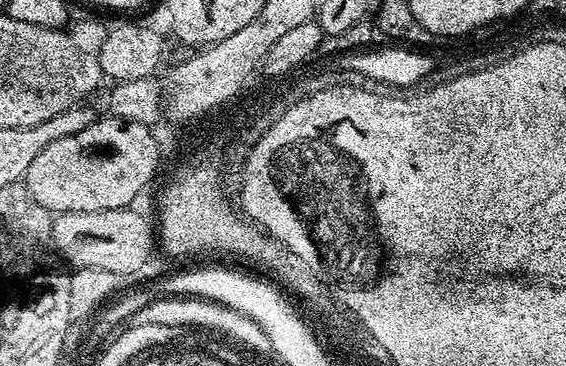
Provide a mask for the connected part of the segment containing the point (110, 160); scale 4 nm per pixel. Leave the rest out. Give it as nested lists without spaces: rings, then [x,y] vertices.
[[[101,117],[74,136],[54,140],[30,164],[28,191],[50,212],[90,213],[125,209],[148,186],[160,162],[160,146],[147,125],[118,117]]]

